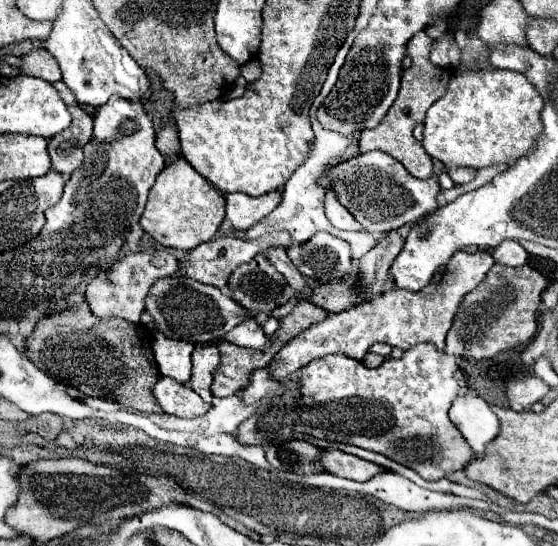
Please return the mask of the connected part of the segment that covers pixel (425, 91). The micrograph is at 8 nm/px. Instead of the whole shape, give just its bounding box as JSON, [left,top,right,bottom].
[360,30,452,178]

